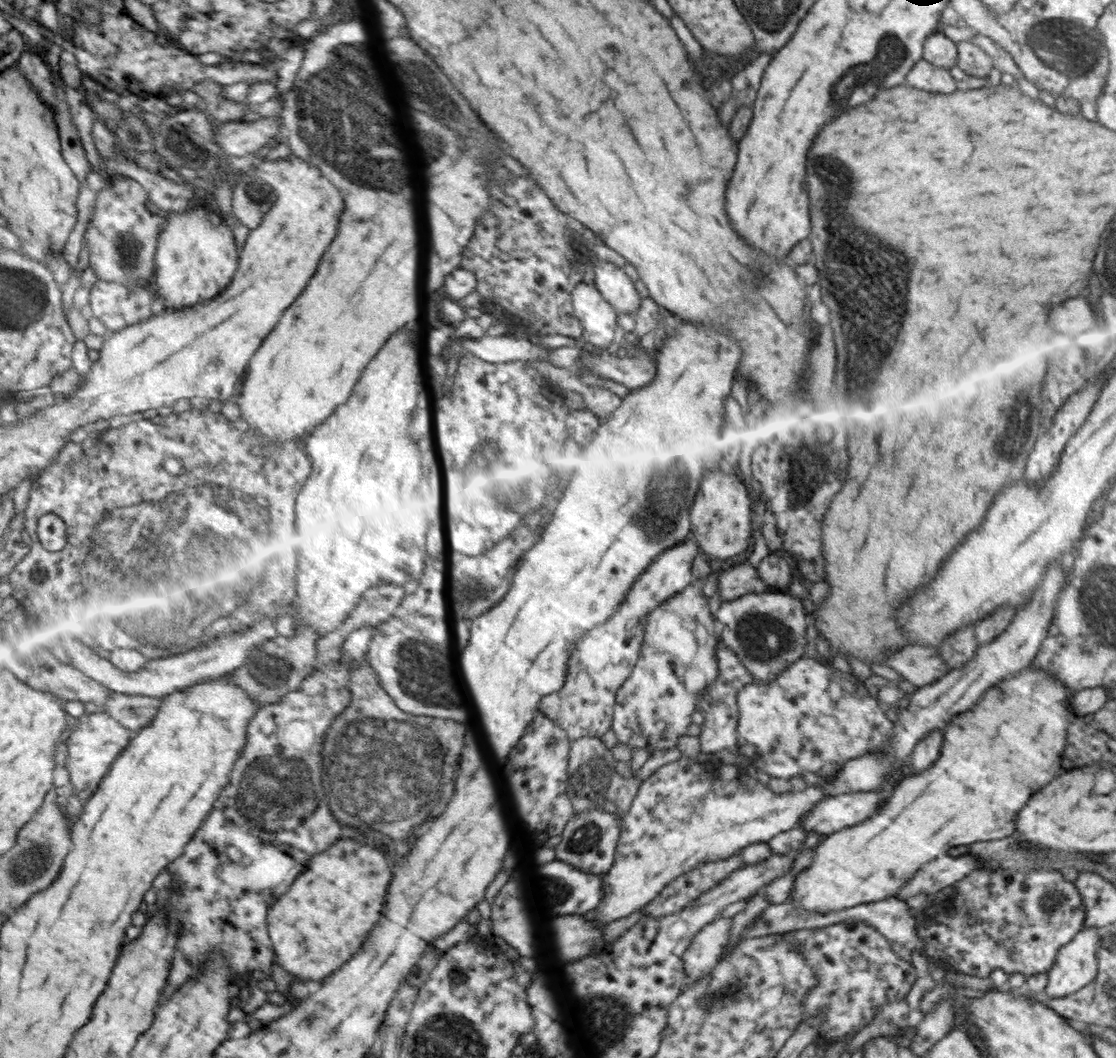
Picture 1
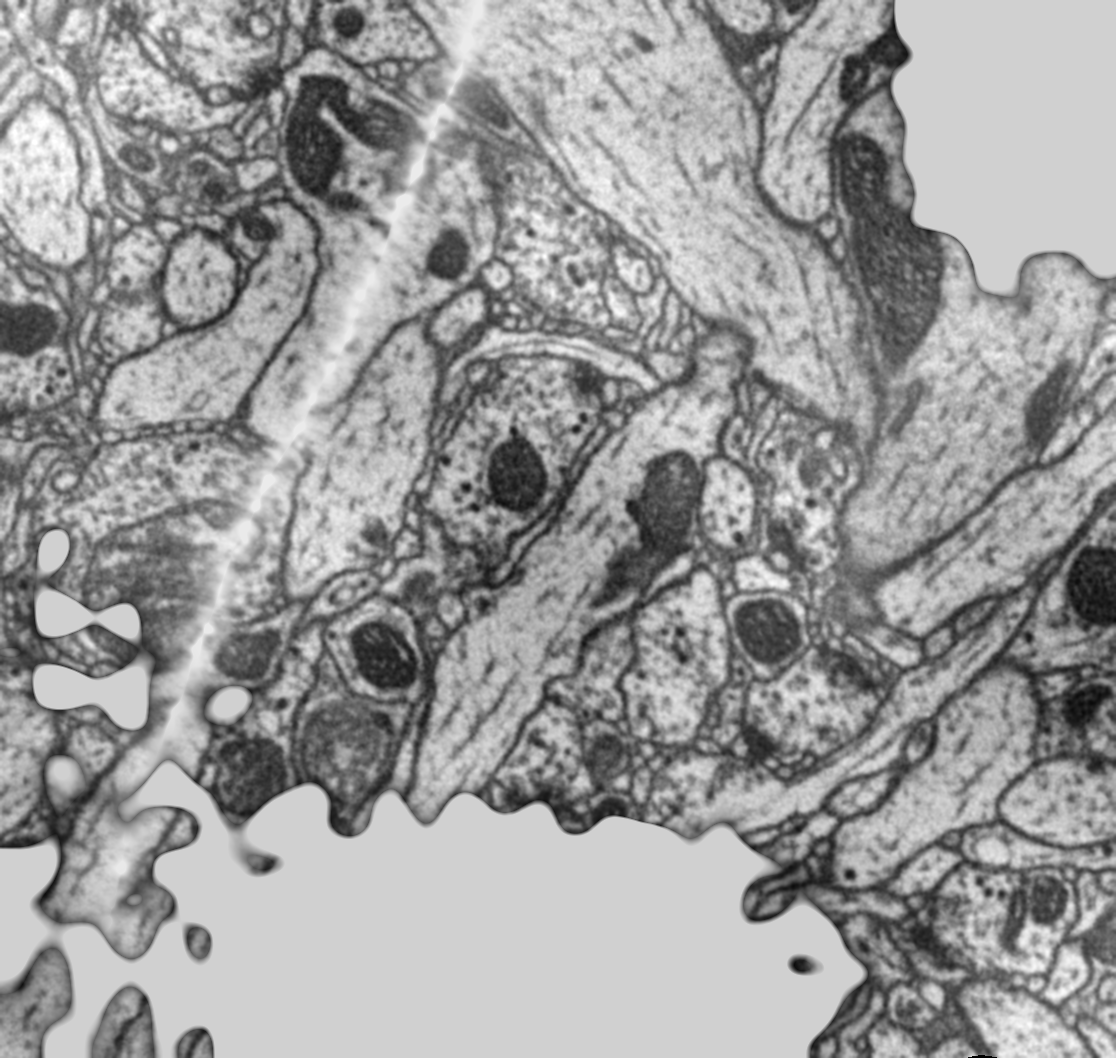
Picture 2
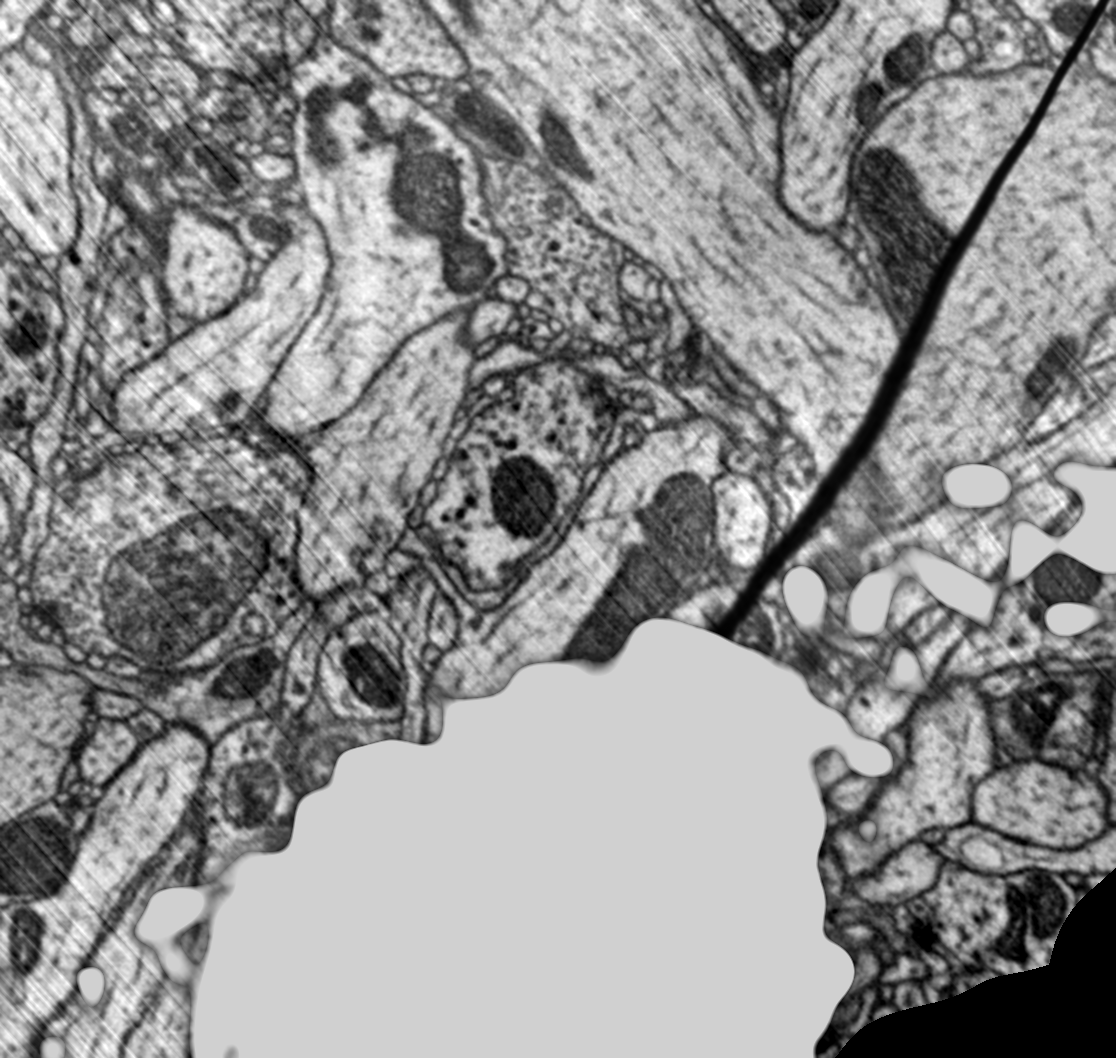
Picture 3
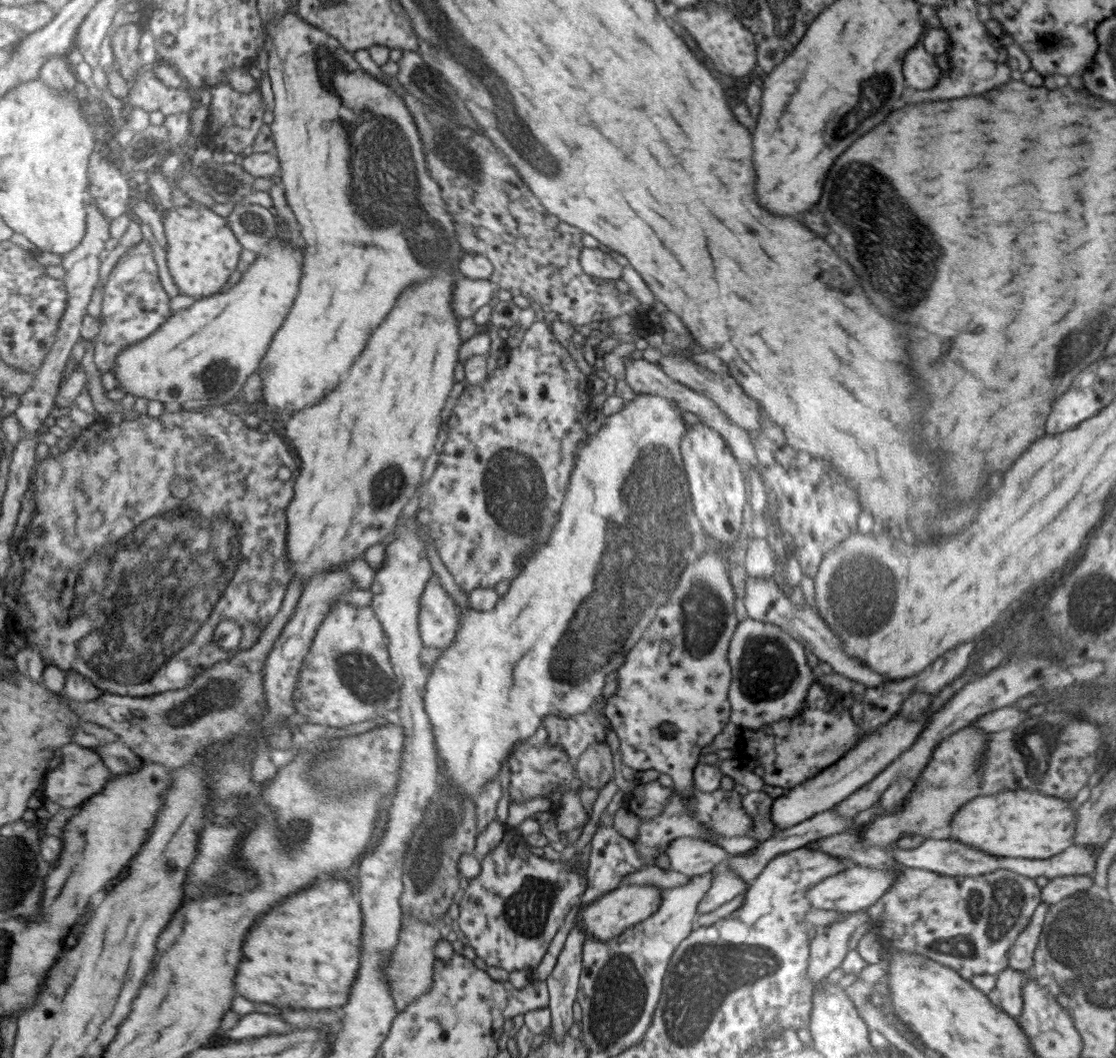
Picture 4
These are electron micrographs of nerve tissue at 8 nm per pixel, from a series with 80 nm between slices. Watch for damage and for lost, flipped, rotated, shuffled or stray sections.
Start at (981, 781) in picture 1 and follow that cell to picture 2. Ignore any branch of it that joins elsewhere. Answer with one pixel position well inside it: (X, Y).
(984, 737)

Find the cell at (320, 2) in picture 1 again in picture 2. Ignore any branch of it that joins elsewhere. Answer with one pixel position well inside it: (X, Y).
(301, 4)

